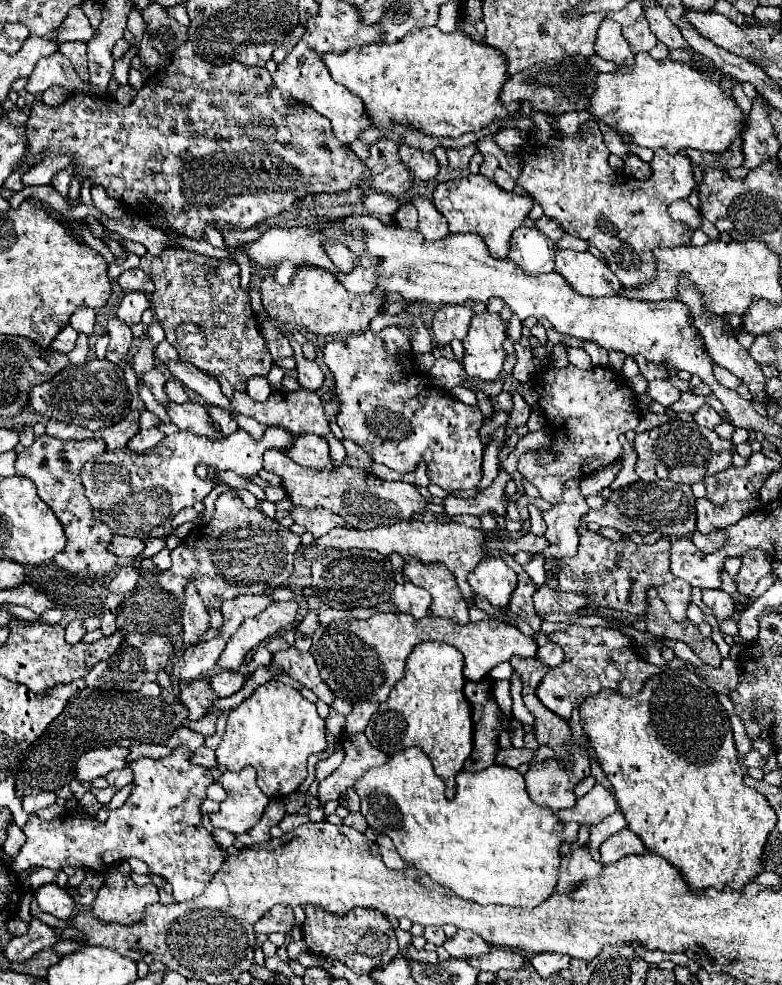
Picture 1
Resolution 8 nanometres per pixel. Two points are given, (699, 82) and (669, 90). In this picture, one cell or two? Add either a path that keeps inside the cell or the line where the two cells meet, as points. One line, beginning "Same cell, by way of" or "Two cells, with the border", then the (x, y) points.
Same cell, by way of (685, 88)

